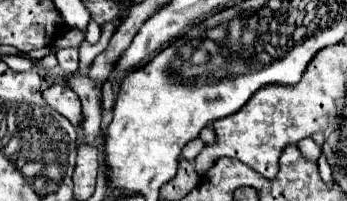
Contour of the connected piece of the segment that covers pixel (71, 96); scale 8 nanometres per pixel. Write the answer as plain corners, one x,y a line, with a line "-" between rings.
54,84
50,88
46,88
44,92
44,100
58,110
62,116
66,116
72,124
80,126
82,122
82,104
80,98
76,96
76,92
72,92
72,88
64,86
64,84

